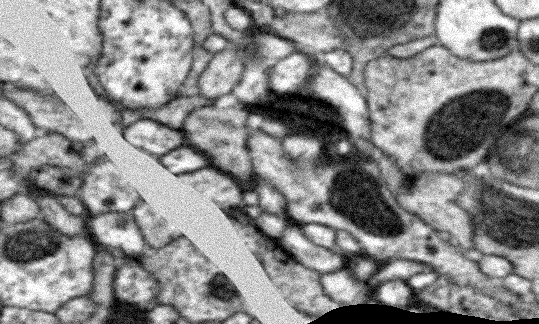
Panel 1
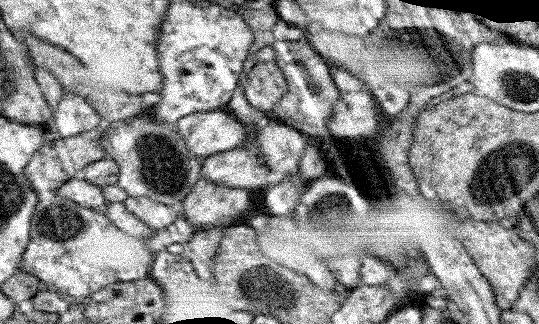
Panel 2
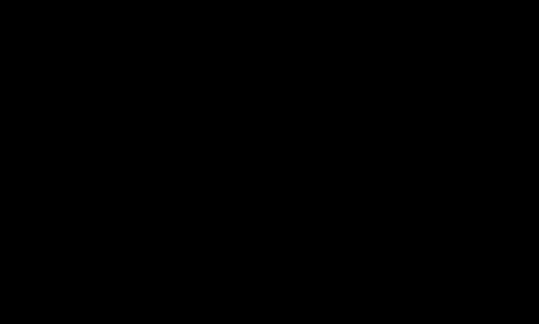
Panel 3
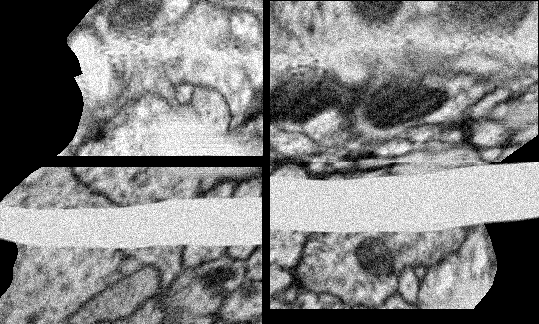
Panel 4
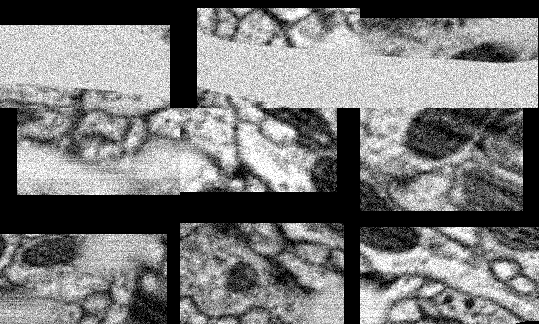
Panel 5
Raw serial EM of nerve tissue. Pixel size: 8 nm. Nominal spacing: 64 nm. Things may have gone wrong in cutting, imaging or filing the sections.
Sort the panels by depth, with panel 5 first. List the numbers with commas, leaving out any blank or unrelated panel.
5, 1, 4, 2

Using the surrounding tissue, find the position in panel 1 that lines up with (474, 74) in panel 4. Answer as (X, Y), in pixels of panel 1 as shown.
(435, 240)

